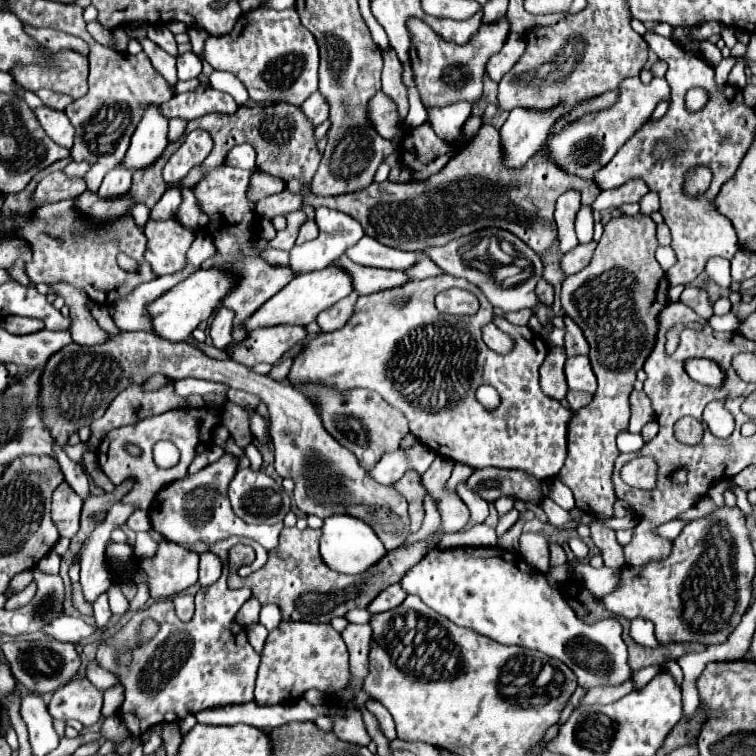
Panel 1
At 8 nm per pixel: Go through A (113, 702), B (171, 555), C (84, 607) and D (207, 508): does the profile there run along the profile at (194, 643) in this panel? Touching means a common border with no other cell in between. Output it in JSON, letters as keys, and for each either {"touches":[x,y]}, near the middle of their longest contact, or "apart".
{"A":{"touches":[123,696]},"B":{"touches":[161,598]},"C":"apart","D":{"touches":[230,537]}}

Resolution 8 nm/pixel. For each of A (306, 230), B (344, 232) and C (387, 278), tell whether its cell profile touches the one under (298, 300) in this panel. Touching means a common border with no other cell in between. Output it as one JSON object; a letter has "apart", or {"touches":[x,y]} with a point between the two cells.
{"A":"apart","B":{"touches":[314,270]},"C":{"touches":[346,273]}}

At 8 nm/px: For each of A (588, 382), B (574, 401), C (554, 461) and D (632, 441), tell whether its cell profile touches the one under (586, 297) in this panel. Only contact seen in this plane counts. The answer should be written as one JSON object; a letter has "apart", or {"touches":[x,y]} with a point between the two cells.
{"A":{"touches":[594,373]},"B":{"touches":[583,405]},"C":{"touches":[565,452]},"D":{"touches":[617,442]}}

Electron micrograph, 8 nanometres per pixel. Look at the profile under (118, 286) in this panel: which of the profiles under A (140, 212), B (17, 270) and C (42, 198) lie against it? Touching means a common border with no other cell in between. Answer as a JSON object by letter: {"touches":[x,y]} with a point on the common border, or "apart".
{"A":{"touches":[134,222]},"B":{"touches":[27,275]},"C":{"touches":[52,203]}}

